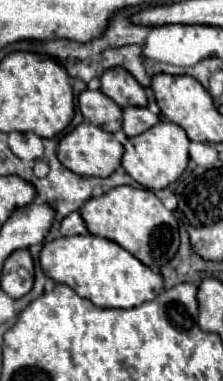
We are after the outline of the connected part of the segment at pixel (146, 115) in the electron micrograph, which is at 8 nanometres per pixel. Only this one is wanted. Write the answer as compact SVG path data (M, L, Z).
M129 106L125 108L125 120L123 120L123 132L133 138L143 134L145 130L149 130L151 126L155 126L159 122L159 116L151 114L147 108L135 108Z

